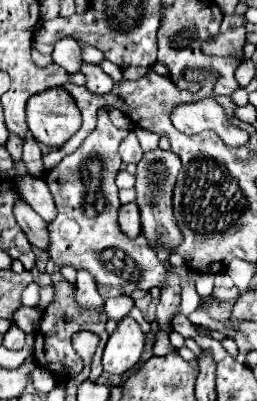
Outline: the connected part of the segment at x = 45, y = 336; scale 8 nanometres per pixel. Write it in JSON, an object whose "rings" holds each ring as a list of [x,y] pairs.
{"rings":[[[60,281],[56,285],[56,297],[54,301],[46,307],[44,311],[44,317],[42,317],[42,323],[40,323],[40,329],[36,331],[36,345],[34,345],[34,357],[38,361],[38,365],[42,369],[48,369],[52,373],[62,373],[66,371],[68,376],[74,376],[80,373],[83,369],[83,362],[79,360],[78,353],[72,349],[72,335],[78,333],[78,331],[92,331],[100,337],[100,343],[98,343],[98,351],[94,353],[94,359],[92,359],[92,365],[90,365],[90,381],[96,381],[102,373],[102,349],[108,341],[108,333],[104,329],[106,325],[106,313],[102,309],[96,309],[96,311],[80,311],[80,307],[76,305],[74,301],[74,289],[70,287],[68,281]]]}

